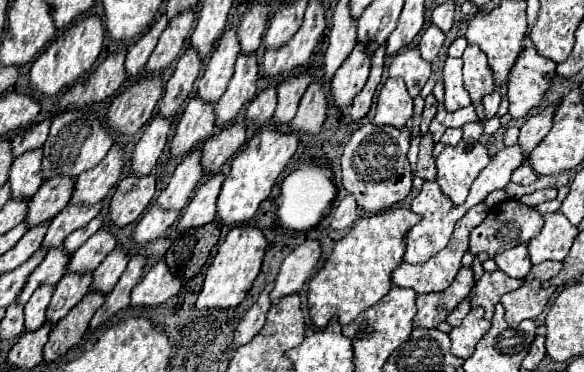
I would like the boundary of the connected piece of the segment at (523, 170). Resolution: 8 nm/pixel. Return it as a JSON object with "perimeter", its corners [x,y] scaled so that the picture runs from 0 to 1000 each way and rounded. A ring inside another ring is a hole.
{"perimeter":[[[894,438],[880,465],[877,465],[877,487],[890,492],[890,497],[911,497],[921,481],[921,470],[914,465],[914,454],[904,438]]]}

